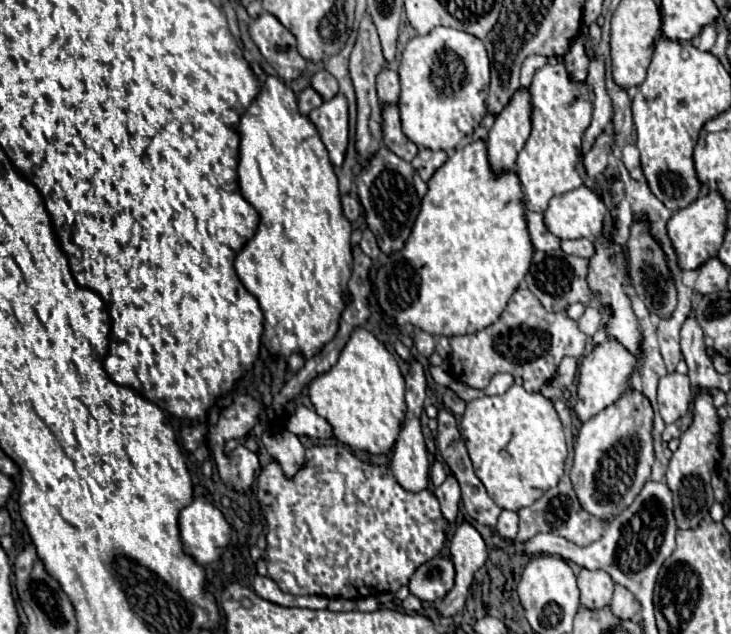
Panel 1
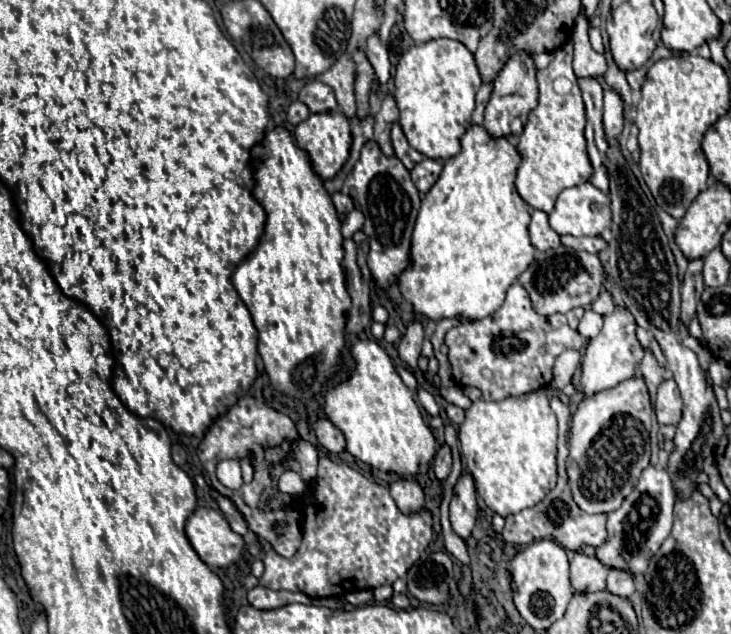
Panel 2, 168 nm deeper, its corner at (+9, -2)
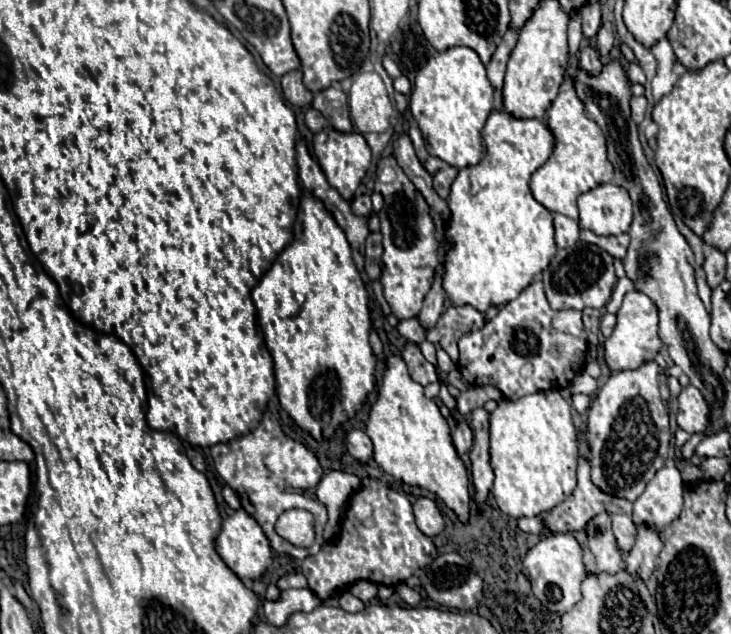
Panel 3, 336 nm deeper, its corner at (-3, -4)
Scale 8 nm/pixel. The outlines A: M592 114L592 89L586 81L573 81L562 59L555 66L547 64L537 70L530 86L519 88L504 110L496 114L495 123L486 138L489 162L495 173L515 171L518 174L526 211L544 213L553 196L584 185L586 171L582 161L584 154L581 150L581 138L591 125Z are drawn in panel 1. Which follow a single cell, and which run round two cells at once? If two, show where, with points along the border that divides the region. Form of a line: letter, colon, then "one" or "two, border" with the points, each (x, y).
A: two, border (528, 87), (531, 126), (528, 138), (517, 154), (514, 170)

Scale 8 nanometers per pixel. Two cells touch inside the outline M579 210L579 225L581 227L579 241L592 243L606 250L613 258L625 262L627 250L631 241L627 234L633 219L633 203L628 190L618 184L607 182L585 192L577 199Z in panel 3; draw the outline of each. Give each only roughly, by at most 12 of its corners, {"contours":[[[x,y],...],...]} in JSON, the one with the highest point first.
{"contours":[[[607,182],[577,199],[579,225],[628,233],[628,190]],[[581,229],[579,241],[606,250],[625,262],[631,241],[627,233],[600,236]]]}

